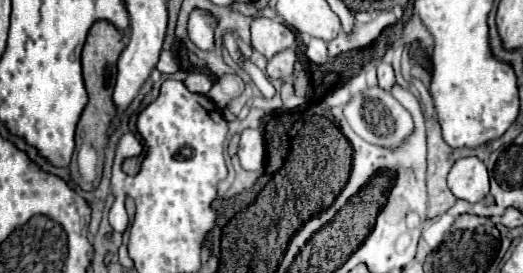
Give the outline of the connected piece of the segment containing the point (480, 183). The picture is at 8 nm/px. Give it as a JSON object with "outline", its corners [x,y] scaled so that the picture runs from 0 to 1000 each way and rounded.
{"outline":[[[914,575],[876,582],[857,641],[857,685],[872,729],[899,744],[922,736],[937,700],[929,604]]]}

